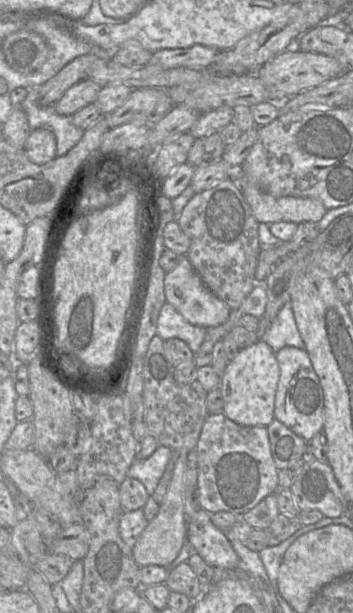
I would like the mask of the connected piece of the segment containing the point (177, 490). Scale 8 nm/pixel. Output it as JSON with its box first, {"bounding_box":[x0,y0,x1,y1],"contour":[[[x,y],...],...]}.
{"bounding_box":[132,453,188,567],"contour":[[[175,453],[175,466],[164,500],[157,515],[150,521],[132,548],[132,556],[139,567],[157,565],[167,567],[178,556],[186,542],[184,514],[184,474],[188,453]]]}

